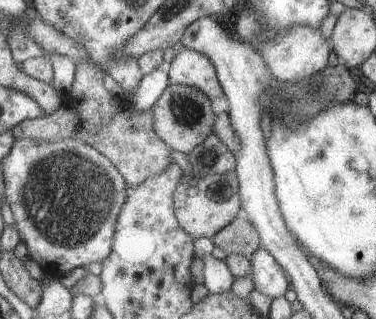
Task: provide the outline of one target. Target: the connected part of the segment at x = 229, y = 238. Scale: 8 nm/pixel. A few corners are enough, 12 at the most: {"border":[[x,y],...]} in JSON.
{"border":[[240,216],[211,238],[227,255],[250,257],[260,236]]}

